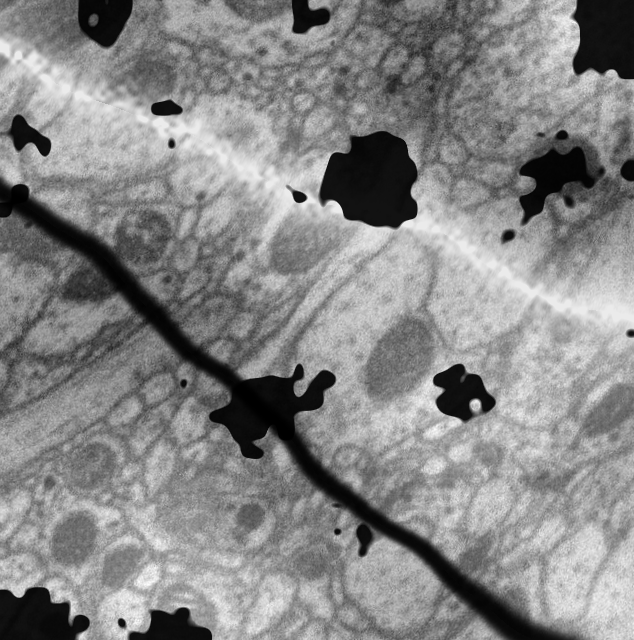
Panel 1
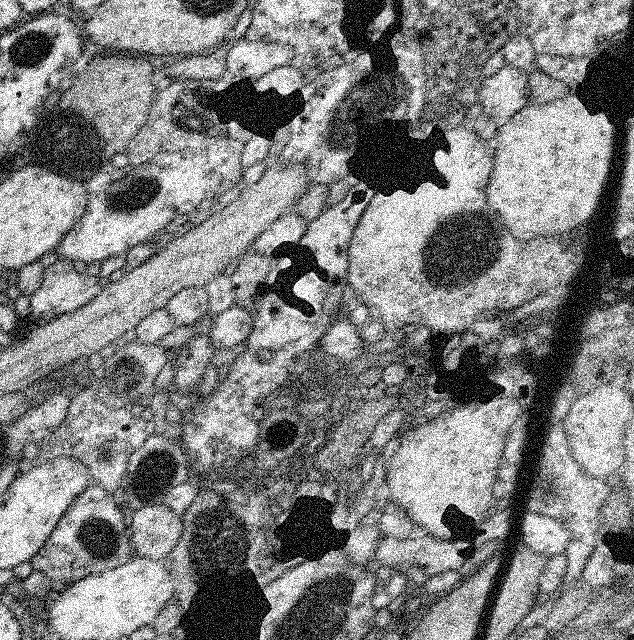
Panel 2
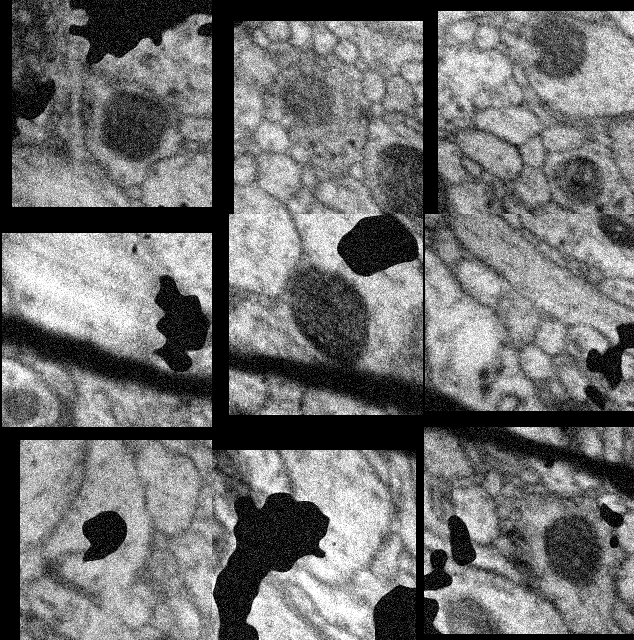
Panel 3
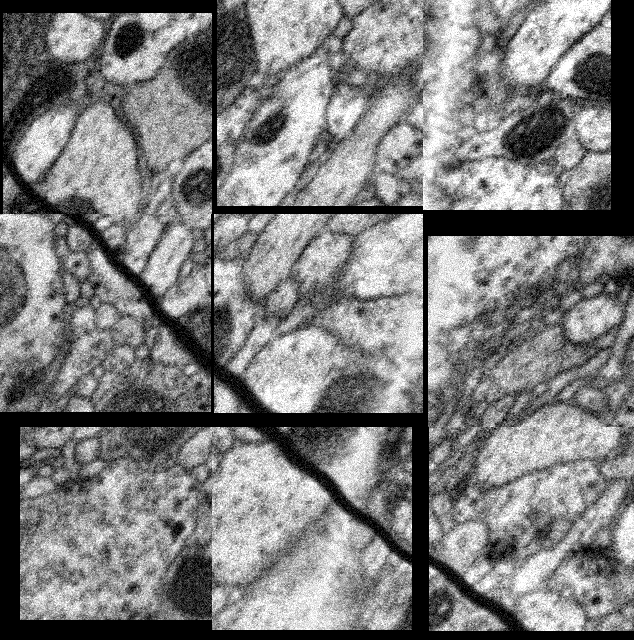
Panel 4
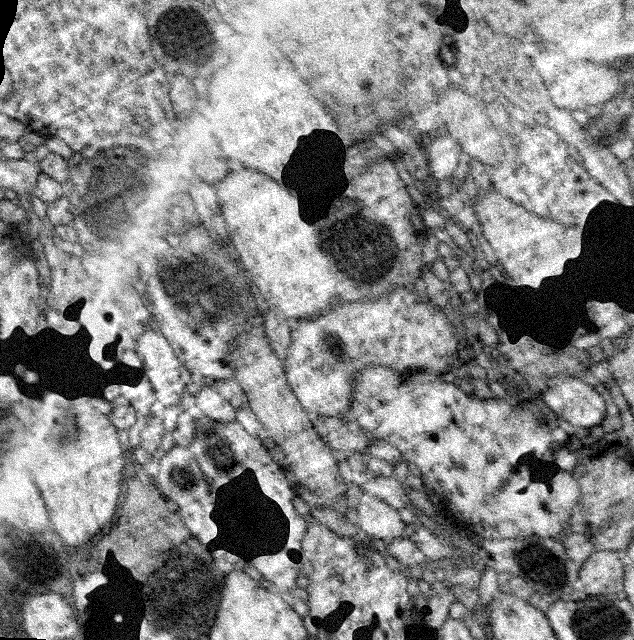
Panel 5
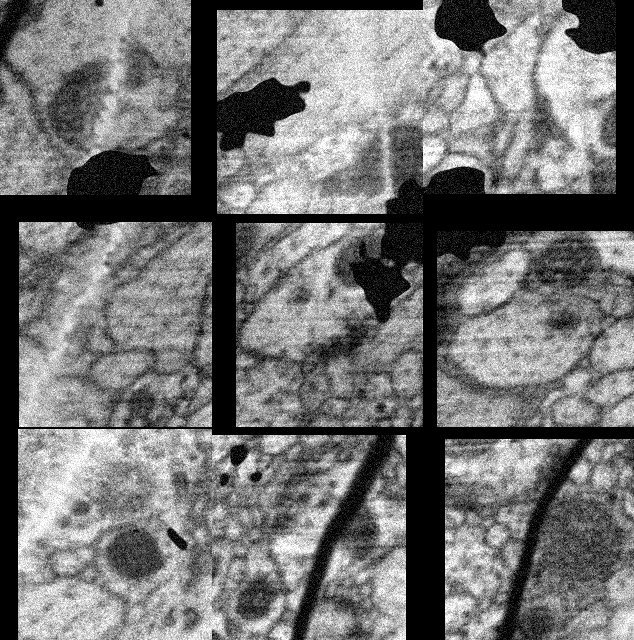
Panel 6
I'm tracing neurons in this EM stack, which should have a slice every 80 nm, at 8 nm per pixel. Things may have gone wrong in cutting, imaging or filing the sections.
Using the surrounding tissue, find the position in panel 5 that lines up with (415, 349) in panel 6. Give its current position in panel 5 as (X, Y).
(311, 419)

